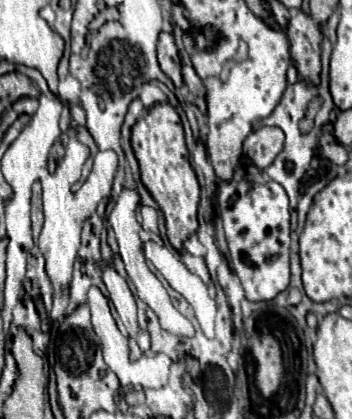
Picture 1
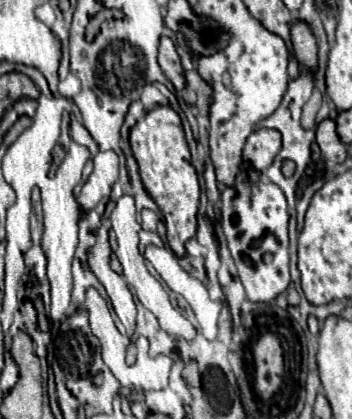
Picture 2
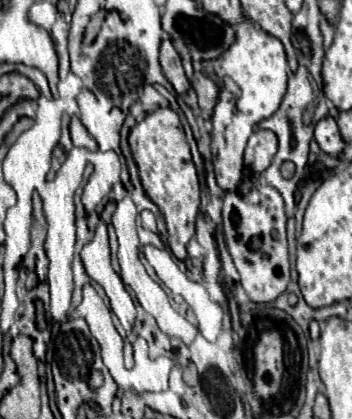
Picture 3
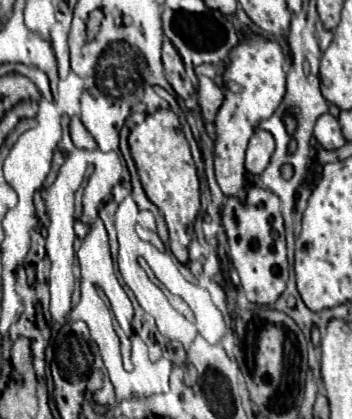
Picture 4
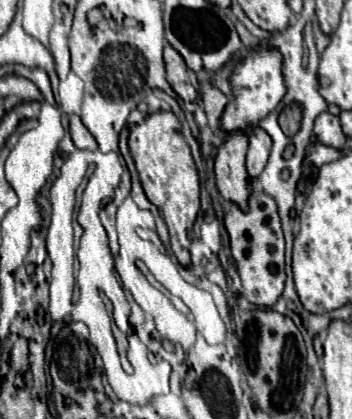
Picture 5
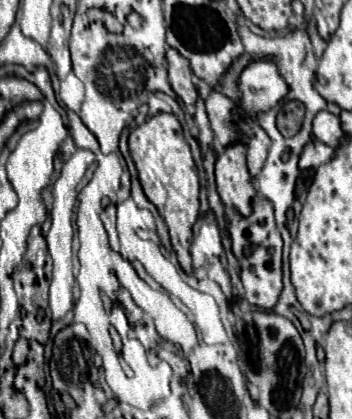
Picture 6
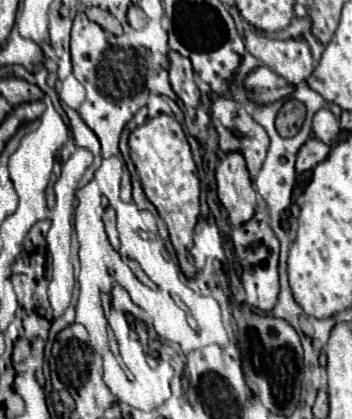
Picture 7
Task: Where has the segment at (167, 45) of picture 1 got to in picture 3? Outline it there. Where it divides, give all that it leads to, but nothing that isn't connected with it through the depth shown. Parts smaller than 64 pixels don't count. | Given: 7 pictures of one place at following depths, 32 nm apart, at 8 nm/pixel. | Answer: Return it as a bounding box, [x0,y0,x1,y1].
[160,38,190,94]

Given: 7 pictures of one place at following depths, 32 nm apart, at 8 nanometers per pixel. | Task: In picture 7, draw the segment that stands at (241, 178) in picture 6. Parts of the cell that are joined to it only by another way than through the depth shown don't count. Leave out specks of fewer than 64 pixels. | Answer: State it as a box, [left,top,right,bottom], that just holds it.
[216,150,258,224]

